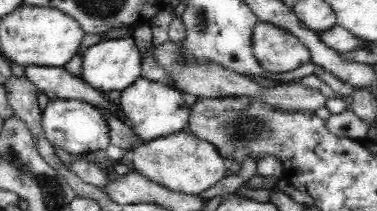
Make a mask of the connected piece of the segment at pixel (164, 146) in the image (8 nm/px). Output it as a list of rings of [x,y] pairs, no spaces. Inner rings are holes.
[[[184,130],[140,143],[130,152],[128,162],[134,172],[138,172],[150,182],[188,195],[199,195],[210,189],[224,178],[226,173],[224,158],[218,154],[214,145]]]

